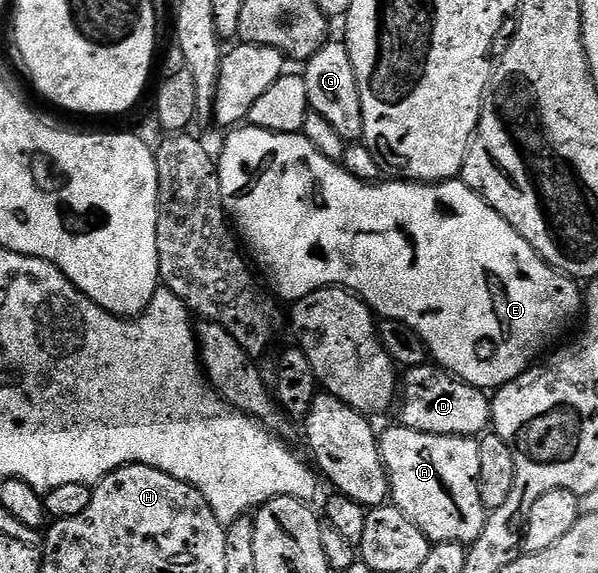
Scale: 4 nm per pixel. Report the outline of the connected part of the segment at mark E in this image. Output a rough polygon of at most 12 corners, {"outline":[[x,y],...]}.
{"outline":[[245,124],[225,213],[327,286],[506,386],[582,313],[466,182],[364,182]]}

